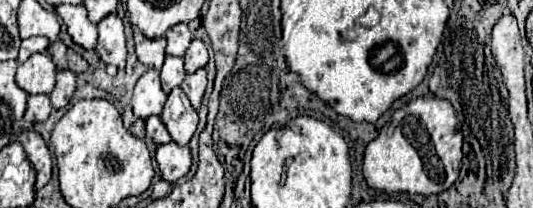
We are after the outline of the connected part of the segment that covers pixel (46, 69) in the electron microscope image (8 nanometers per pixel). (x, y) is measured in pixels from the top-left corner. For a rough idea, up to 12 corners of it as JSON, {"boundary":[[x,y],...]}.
{"boundary":[[48,52],[18,66],[16,84],[28,94],[50,94],[56,64]]}

